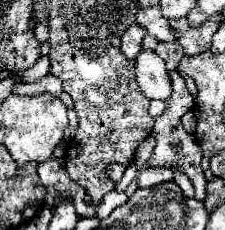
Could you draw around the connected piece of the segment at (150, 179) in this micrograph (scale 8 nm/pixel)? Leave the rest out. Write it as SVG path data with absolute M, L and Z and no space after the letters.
M156 167L156 171L144 169L138 175L138 187L154 187L154 185L168 183L168 181L174 181L174 173L172 171L164 171L164 167Z

